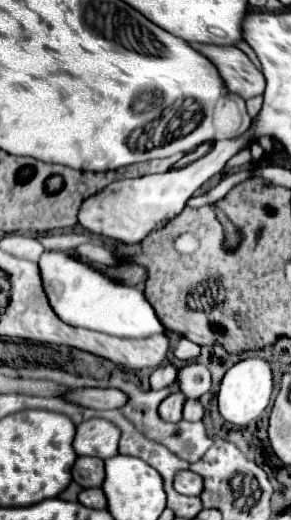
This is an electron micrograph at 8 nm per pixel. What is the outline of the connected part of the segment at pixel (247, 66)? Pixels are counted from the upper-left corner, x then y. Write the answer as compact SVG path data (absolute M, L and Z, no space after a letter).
M193 45L203 51L219 69L225 85L241 95L243 99L263 95L265 77L255 69L247 55L235 47L217 47L217 45Z

